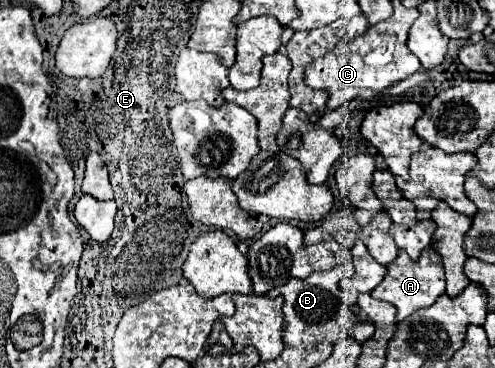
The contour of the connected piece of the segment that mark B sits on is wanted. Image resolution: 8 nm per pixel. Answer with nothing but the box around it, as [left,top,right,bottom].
[281,264,373,346]

